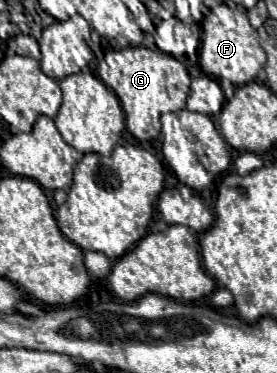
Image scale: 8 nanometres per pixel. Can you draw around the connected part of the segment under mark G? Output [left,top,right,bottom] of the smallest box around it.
[98,47,190,141]

